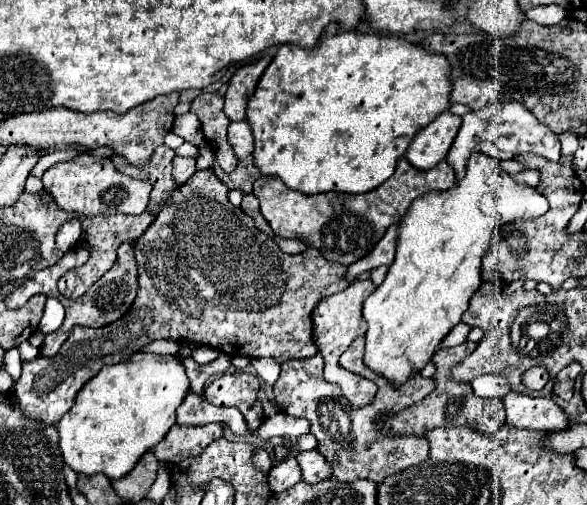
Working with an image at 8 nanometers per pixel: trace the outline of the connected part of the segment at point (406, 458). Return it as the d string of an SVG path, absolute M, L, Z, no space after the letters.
M358 337L350 343L350 347L342 353L340 365L344 369L358 369L358 375L362 377L374 377L378 385L376 399L372 405L356 409L348 403L348 399L342 395L340 387L334 387L326 383L326 379L318 373L322 373L324 363L322 357L310 357L310 359L290 359L282 365L282 373L278 383L274 385L274 399L276 405L290 417L304 417L310 421L310 433L318 439L318 451L328 457L328 463L332 463L332 479L340 483L352 483L356 479L370 479L376 483L382 483L384 477L406 471L408 467L414 467L418 463L424 463L430 455L428 439L426 437L382 437L376 431L376 417L382 411L398 411L402 407L408 407L420 399L424 399L436 383L432 383L432 377L422 377L420 373L412 375L408 383L402 383L398 387L392 387L384 375L376 375L370 371L370 367L364 363L364 337Z

